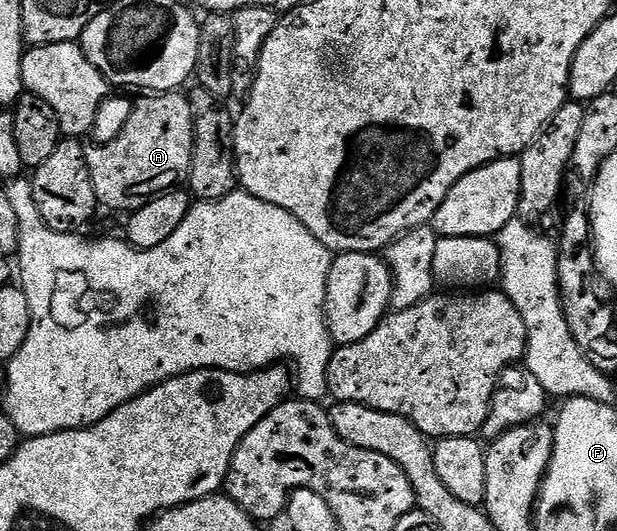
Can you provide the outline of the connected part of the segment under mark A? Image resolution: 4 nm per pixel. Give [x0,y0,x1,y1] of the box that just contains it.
[87,92,193,211]

